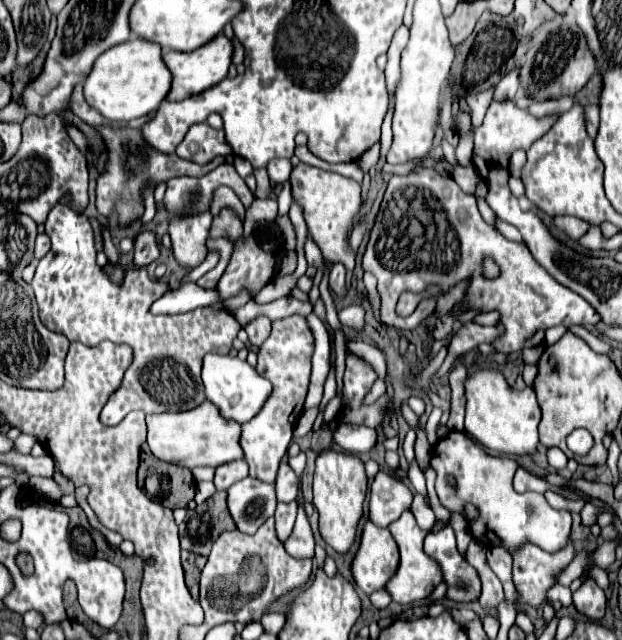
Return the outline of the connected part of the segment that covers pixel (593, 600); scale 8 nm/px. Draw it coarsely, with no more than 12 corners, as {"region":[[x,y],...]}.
{"region":[[586,577],[574,591],[574,607],[590,621],[606,609],[604,591]]}

